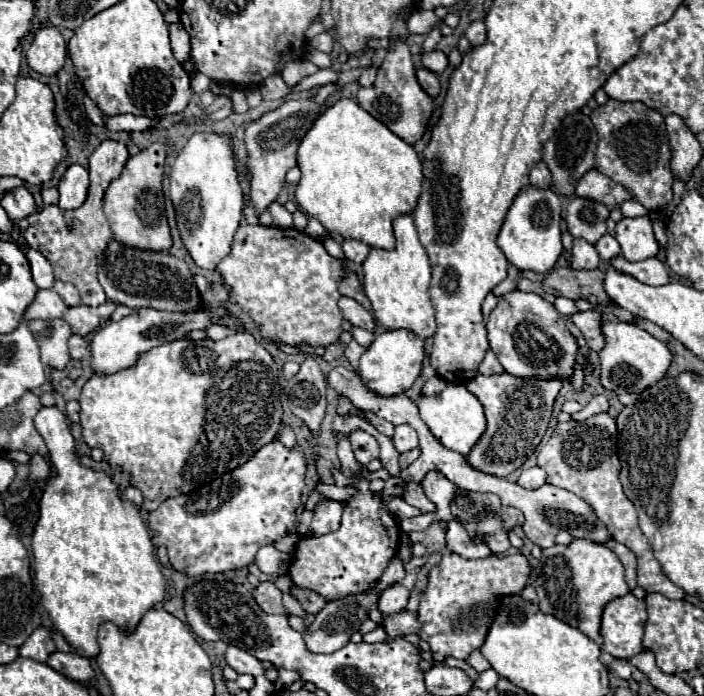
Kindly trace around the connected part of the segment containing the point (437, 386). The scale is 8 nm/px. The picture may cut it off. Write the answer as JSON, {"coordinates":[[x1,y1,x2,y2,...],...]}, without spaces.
{"coordinates":[[433,376,427,380,427,385,423,387,423,393,425,395,438,395,447,385,448,383,443,381,443,379,439,379,438,376]]}

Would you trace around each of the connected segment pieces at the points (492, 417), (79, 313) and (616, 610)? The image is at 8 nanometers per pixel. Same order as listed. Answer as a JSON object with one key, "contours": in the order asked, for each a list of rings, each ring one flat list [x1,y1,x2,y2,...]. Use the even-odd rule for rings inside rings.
{"contours":[[[507,373,501,375,475,375,467,383,467,391,471,391,479,403,483,405,487,429,481,439,473,445,469,455,465,455,467,463,487,475,507,477,515,469,519,469,525,459,537,449,541,437,545,435,553,401,561,389,563,381,541,381,541,379,519,379]],[[107,301,99,307,89,307,89,305,75,305,75,307,67,307,63,319,69,323,71,331,77,335,89,335,91,331,95,331,101,323,109,321,109,315,115,311,115,303]],[[631,593,613,599,603,611,601,649,617,659,631,659,633,655,641,653,645,621,647,621,645,601,633,597]]]}

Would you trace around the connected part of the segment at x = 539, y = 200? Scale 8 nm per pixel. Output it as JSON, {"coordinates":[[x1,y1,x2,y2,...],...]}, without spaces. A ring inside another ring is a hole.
{"coordinates":[[527,185,515,195,507,211,505,223,499,231,497,245,501,247,509,263,513,263,517,269,547,273,553,269,555,261,563,253,559,223,561,223,561,201,557,193,551,189,539,189,539,187]]}

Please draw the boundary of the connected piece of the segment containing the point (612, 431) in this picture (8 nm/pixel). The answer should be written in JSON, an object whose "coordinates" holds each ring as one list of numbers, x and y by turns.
{"coordinates":[[599,413,585,421,571,419,567,423,557,423,551,439,537,453,537,465,545,469,547,483,567,489,577,497,581,497,583,501,587,501,587,505,597,515,597,519,605,525,609,535,615,541,627,545,635,553,639,563,637,585,643,587,645,593,661,593,669,599,685,597,685,591,663,575,647,537,637,527,637,509,623,493,623,487,619,481,621,461,617,457,617,425,613,417,609,417,607,413]]}

